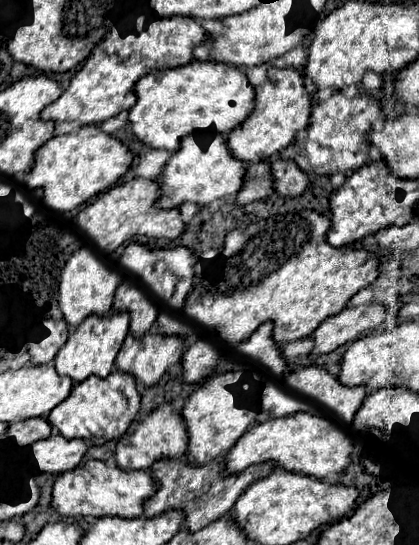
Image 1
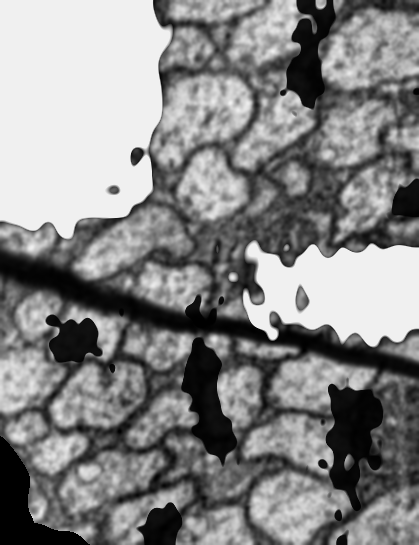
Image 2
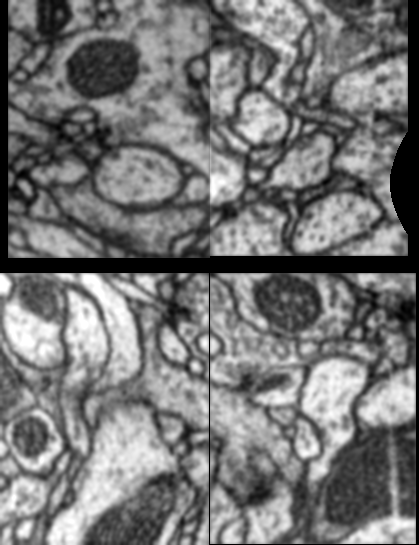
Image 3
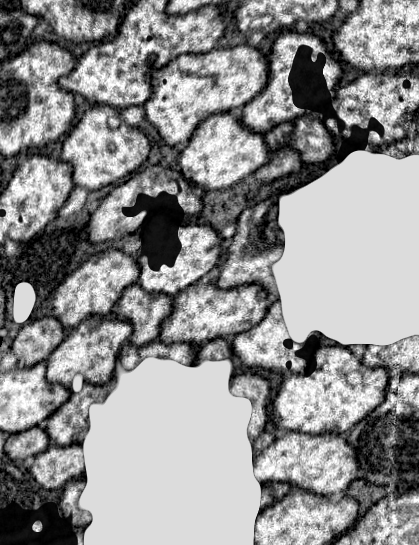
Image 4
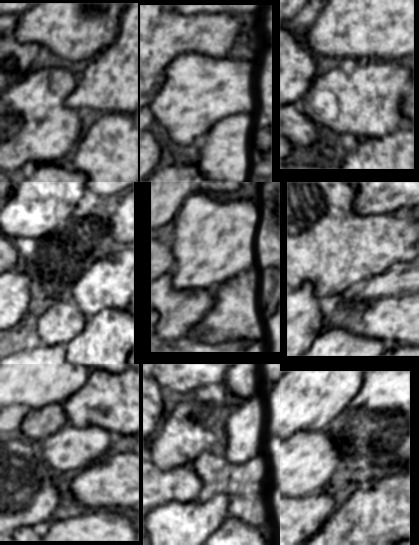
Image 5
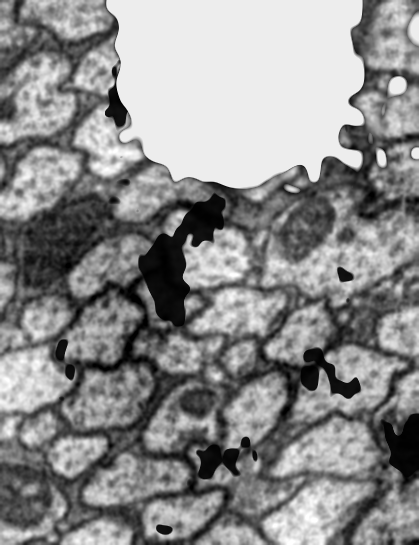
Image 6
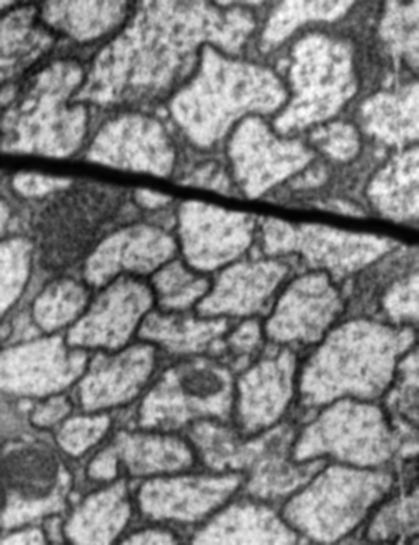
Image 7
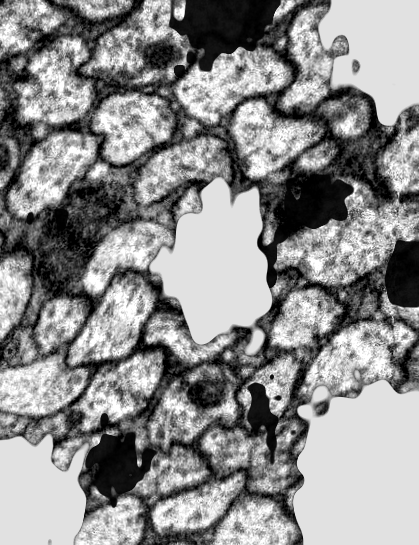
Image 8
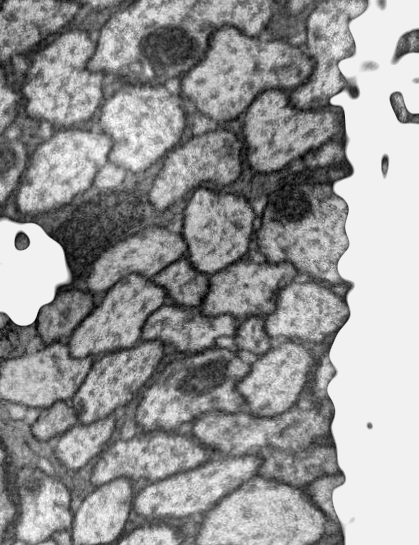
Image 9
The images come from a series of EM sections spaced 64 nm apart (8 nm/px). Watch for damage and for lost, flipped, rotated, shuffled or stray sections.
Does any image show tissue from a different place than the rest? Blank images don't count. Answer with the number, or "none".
3

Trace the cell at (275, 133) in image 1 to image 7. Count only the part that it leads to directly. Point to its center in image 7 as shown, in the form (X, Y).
(323, 76)

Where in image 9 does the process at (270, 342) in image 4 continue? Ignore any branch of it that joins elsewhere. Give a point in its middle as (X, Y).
(308, 312)

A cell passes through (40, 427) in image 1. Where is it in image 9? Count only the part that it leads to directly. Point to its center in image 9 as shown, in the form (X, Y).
(53, 422)

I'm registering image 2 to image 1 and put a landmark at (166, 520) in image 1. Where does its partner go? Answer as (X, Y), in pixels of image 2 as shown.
(170, 495)

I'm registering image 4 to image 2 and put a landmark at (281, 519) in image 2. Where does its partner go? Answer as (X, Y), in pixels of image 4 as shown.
(277, 544)

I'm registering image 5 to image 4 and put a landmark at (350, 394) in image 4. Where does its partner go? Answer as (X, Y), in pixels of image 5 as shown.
(322, 395)

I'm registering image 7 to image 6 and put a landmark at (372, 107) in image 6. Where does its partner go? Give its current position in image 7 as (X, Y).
(368, 113)

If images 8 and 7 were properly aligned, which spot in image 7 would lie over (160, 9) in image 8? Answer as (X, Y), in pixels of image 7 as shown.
(161, 12)

